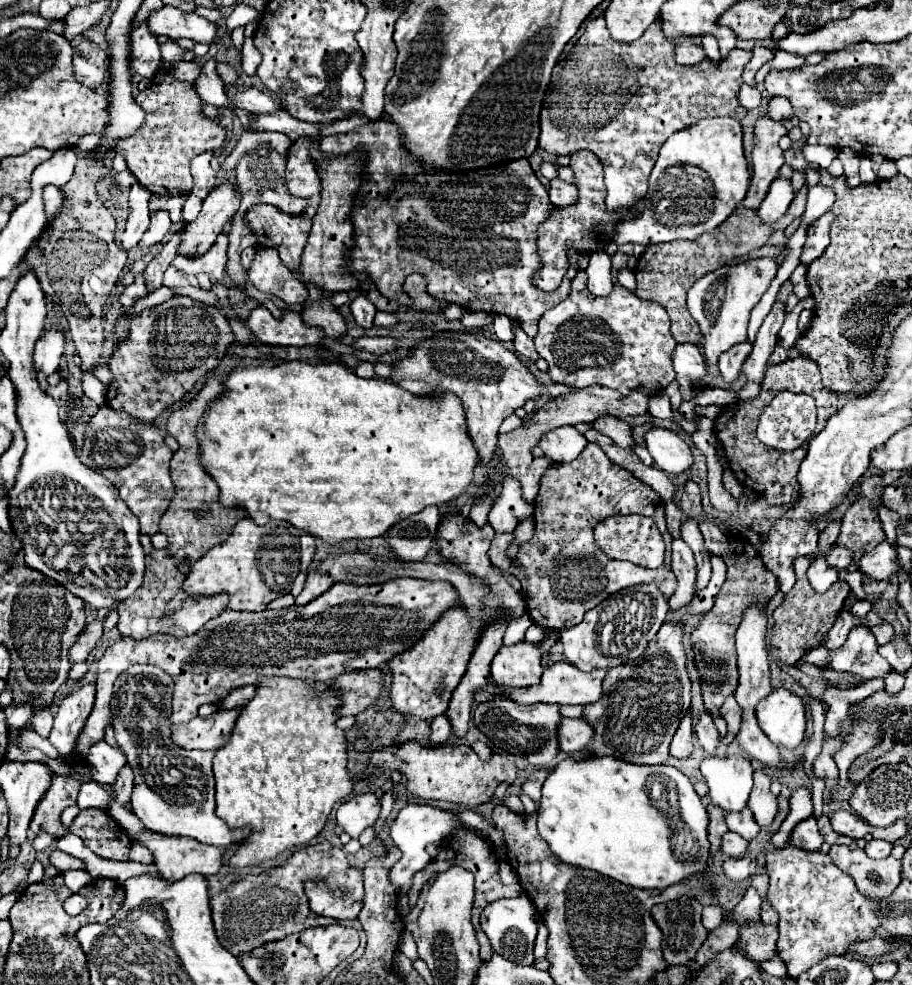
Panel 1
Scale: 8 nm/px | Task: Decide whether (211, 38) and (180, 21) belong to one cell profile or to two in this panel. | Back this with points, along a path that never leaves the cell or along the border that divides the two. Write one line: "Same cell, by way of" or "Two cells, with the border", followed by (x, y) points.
Same cell, by way of (187, 33)

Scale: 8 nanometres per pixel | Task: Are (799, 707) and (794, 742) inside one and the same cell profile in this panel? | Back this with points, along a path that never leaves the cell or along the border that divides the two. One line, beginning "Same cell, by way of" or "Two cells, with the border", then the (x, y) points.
Same cell, by way of (788, 713)

